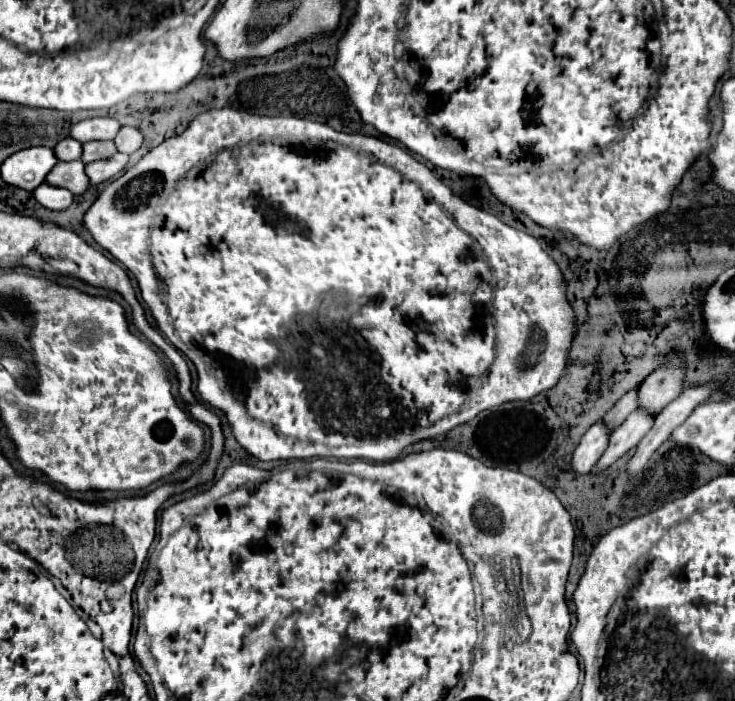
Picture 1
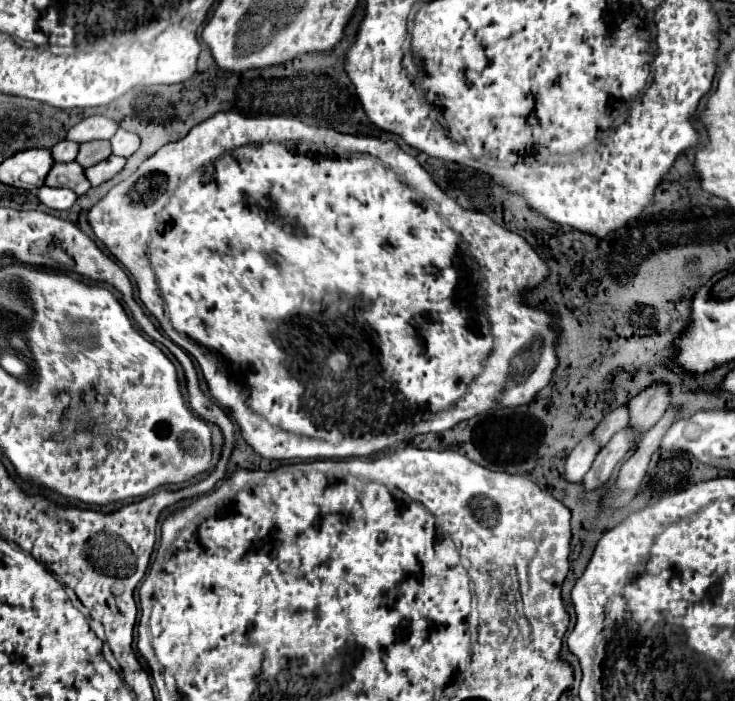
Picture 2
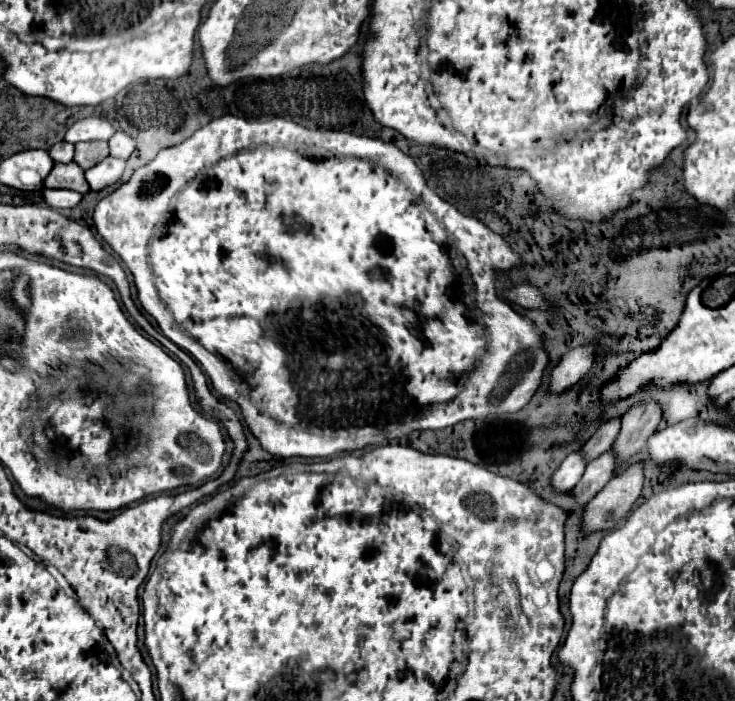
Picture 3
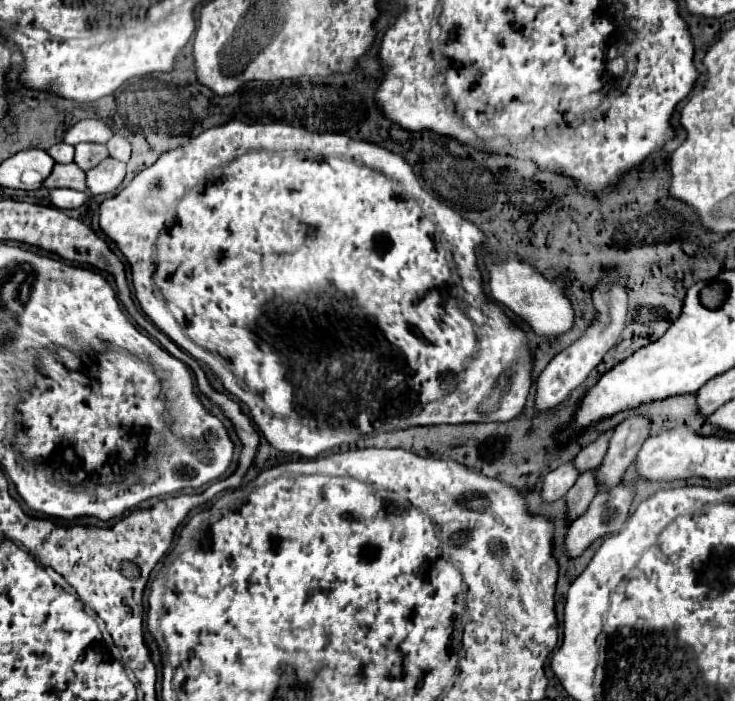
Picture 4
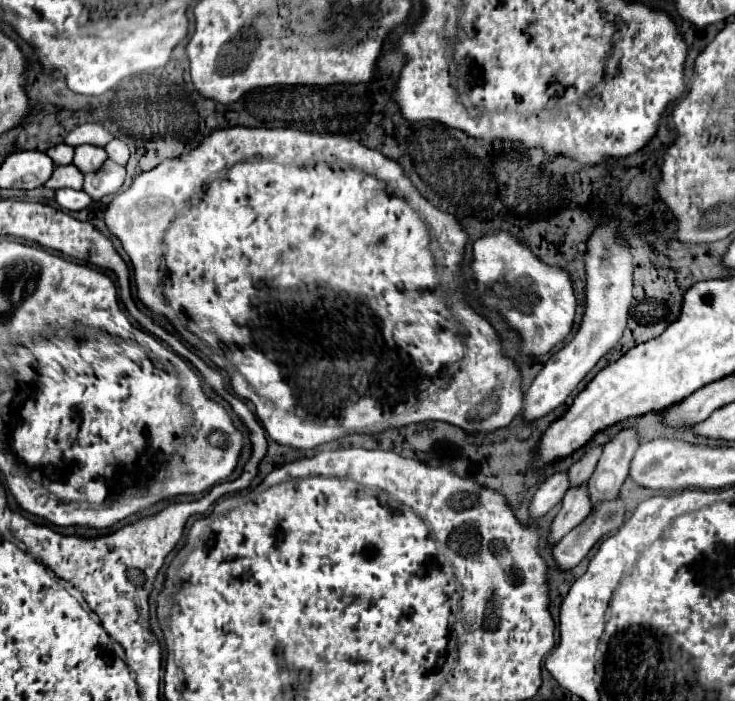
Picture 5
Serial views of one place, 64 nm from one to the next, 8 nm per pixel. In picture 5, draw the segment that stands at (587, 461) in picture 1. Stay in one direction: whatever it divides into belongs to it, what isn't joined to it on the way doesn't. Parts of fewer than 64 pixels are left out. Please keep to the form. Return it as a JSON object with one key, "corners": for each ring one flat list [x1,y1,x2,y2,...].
{"corners":[[556,472,550,478,546,478,544,484,538,488,538,492,532,498,530,514,534,518,544,516,554,504,558,504,564,498,568,488,570,488,568,486,568,472]]}

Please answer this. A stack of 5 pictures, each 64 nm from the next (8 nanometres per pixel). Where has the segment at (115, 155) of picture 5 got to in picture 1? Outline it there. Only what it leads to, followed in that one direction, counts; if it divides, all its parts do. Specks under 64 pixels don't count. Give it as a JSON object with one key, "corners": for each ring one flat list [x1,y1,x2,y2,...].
{"corners":[[122,126,118,136,114,138,114,144,116,144,118,152,124,152,124,154,136,152,142,146,142,142,144,142,144,136,134,126]]}

